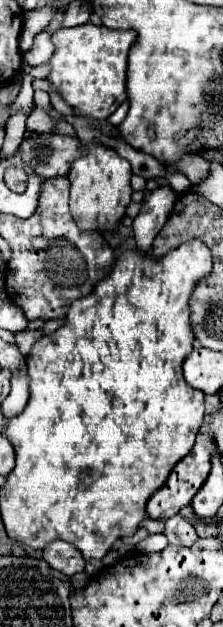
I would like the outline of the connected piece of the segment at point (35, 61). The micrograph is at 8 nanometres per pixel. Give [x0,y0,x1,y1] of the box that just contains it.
[24,31,54,67]

